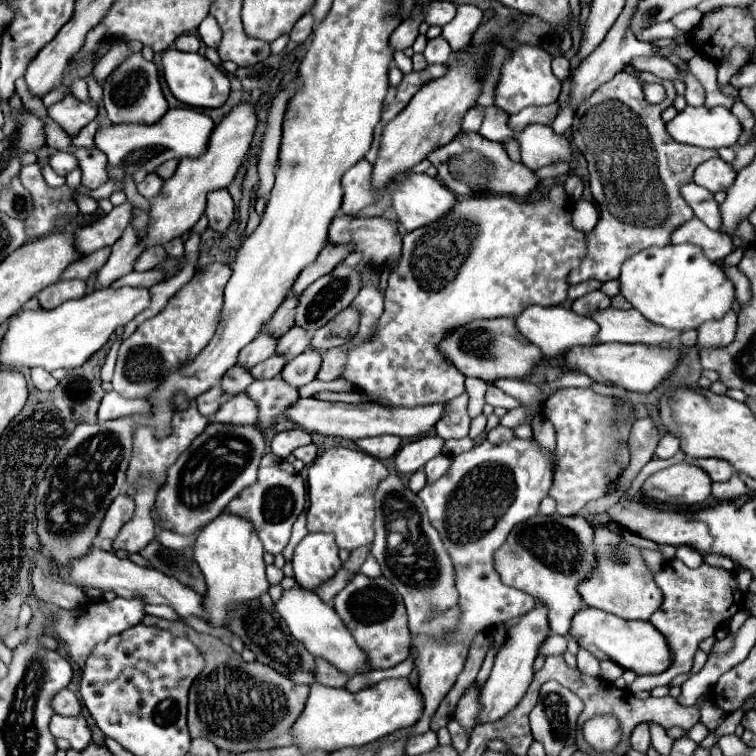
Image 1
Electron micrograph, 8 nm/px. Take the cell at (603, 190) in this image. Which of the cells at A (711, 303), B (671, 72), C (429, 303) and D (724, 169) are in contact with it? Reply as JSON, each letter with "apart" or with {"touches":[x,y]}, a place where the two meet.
{"A":{"touches":[639,251]},"B":{"touches":[656,75]},"C":{"touches":[579,261]},"D":{"touches":[700,164]}}

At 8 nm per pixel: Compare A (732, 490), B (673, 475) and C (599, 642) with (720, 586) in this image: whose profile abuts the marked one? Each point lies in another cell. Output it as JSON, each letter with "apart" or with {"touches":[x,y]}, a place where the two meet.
{"A":"apart","B":"apart","C":{"touches":[667,646]}}

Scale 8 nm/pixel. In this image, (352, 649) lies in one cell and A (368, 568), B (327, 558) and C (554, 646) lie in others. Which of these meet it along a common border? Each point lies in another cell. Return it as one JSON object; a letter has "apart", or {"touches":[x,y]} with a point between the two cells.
{"A":"apart","B":{"touches":[305,588]},"C":"apart"}

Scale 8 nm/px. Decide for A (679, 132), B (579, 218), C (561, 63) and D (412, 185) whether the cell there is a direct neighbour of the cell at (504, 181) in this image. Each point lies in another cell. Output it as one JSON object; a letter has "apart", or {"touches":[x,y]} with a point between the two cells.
{"A":"apart","B":"apart","C":"apart","D":{"touches":[446,186]}}

